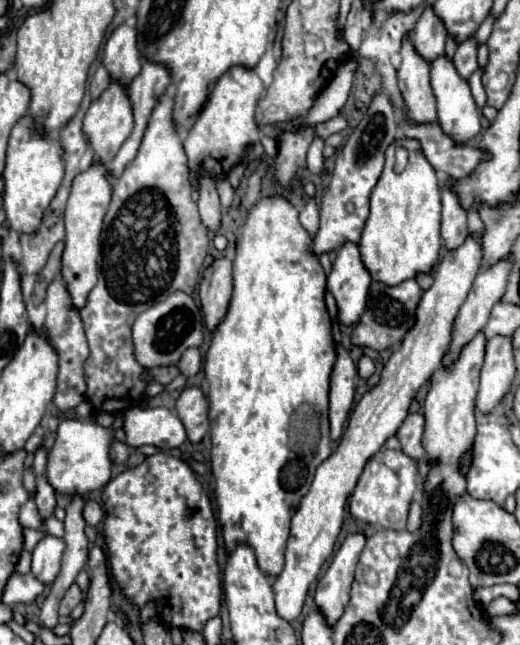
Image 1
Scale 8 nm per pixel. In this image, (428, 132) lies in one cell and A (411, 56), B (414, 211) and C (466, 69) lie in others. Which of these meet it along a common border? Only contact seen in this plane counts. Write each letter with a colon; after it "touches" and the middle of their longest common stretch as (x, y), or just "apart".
A: touches (417, 123)
B: touches (424, 156)
C: apart

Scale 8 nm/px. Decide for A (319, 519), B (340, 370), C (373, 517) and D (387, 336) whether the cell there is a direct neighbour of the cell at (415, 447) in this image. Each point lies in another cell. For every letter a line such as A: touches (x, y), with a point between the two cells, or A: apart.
A: touches (400, 424)
B: apart
C: touches (403, 451)
D: apart

